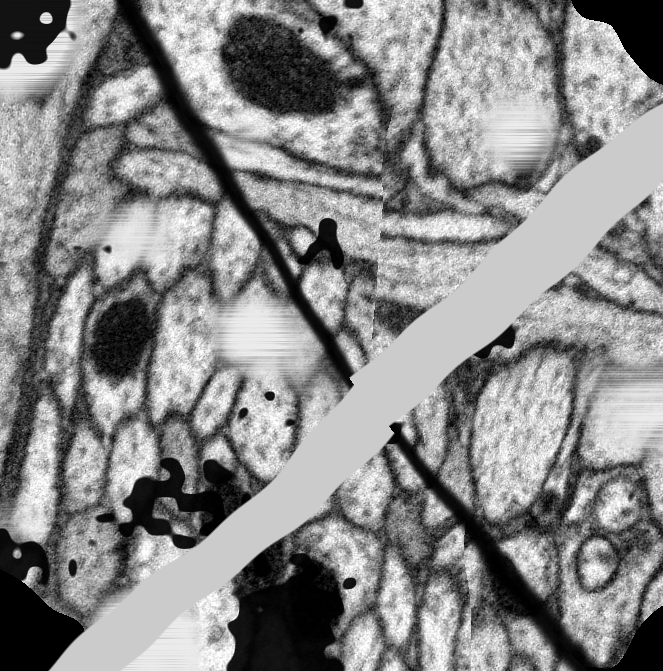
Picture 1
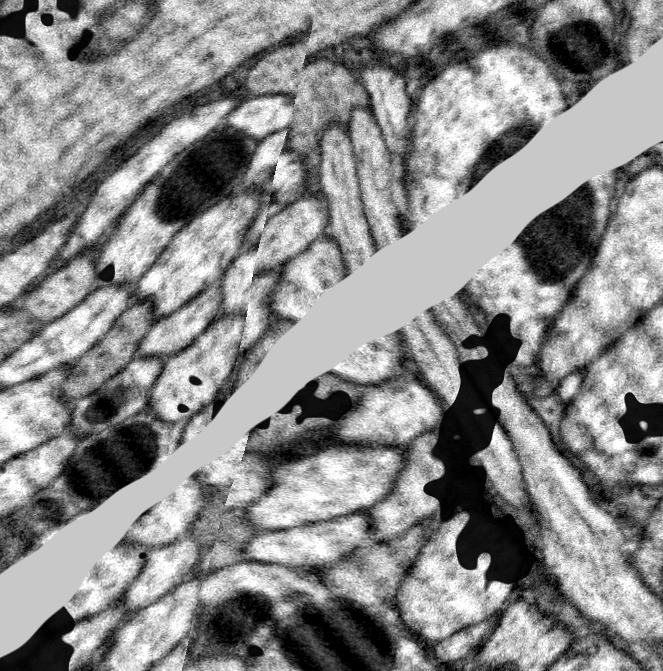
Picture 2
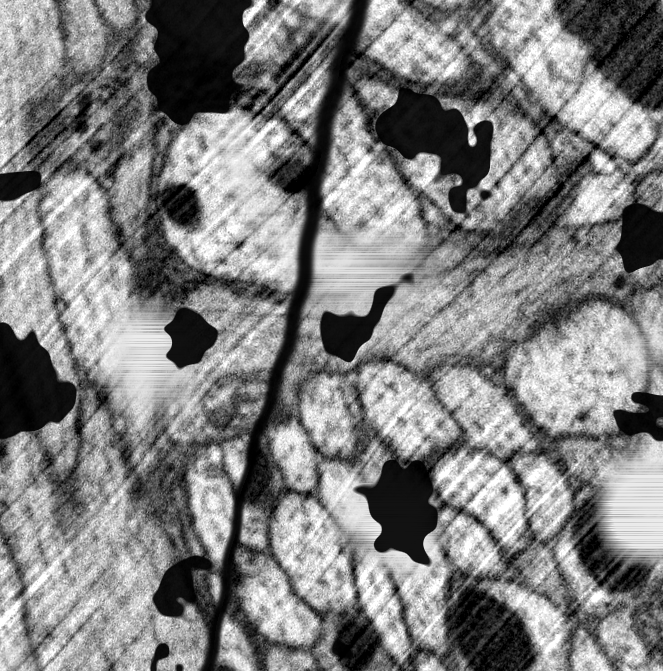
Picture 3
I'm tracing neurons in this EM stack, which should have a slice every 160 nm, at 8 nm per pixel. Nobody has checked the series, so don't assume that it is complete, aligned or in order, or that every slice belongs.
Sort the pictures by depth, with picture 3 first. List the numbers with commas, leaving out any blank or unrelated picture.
3, 2, 1

